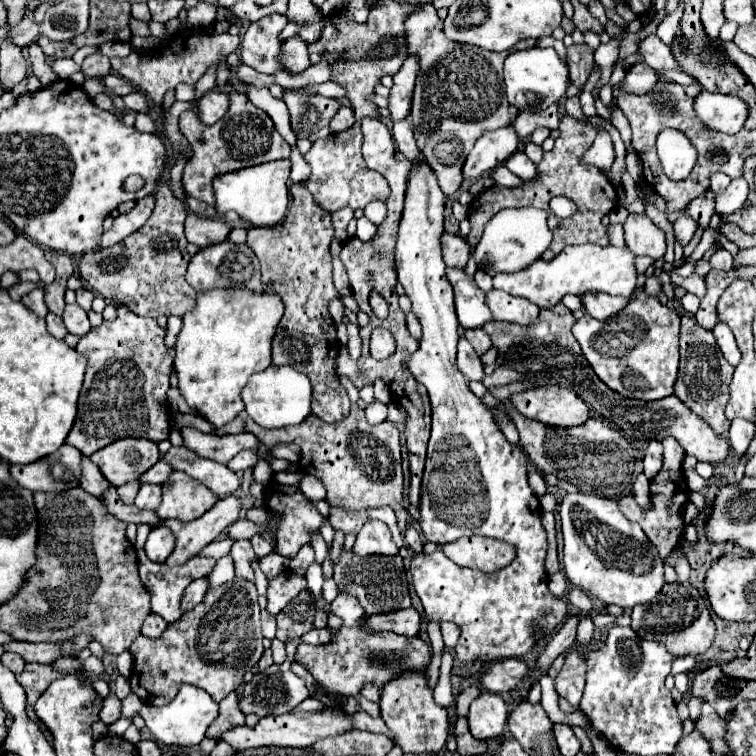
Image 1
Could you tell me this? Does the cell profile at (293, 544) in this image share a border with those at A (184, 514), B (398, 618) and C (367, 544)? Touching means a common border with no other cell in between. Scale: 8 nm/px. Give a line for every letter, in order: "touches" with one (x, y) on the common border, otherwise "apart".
A: apart
B: apart
C: apart

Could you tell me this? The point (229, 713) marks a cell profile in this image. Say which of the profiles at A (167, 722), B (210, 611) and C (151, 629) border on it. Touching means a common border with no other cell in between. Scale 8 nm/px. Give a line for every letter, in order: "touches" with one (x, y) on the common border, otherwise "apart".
A: touches (213, 719)
B: touches (226, 695)
C: apart

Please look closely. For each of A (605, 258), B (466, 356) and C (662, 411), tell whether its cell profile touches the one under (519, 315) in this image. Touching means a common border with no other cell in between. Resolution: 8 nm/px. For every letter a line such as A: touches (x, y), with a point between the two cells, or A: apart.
A: touches (517, 295)
B: apart
C: touches (517, 323)

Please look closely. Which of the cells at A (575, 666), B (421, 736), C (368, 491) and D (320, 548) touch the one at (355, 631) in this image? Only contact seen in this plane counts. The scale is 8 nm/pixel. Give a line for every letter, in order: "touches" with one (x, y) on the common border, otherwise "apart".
A: apart
B: touches (402, 674)
C: apart
D: apart

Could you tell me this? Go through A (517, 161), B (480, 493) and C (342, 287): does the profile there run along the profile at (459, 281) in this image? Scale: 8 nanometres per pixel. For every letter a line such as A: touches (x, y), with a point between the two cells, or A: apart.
A: apart
B: touches (453, 296)
C: apart

